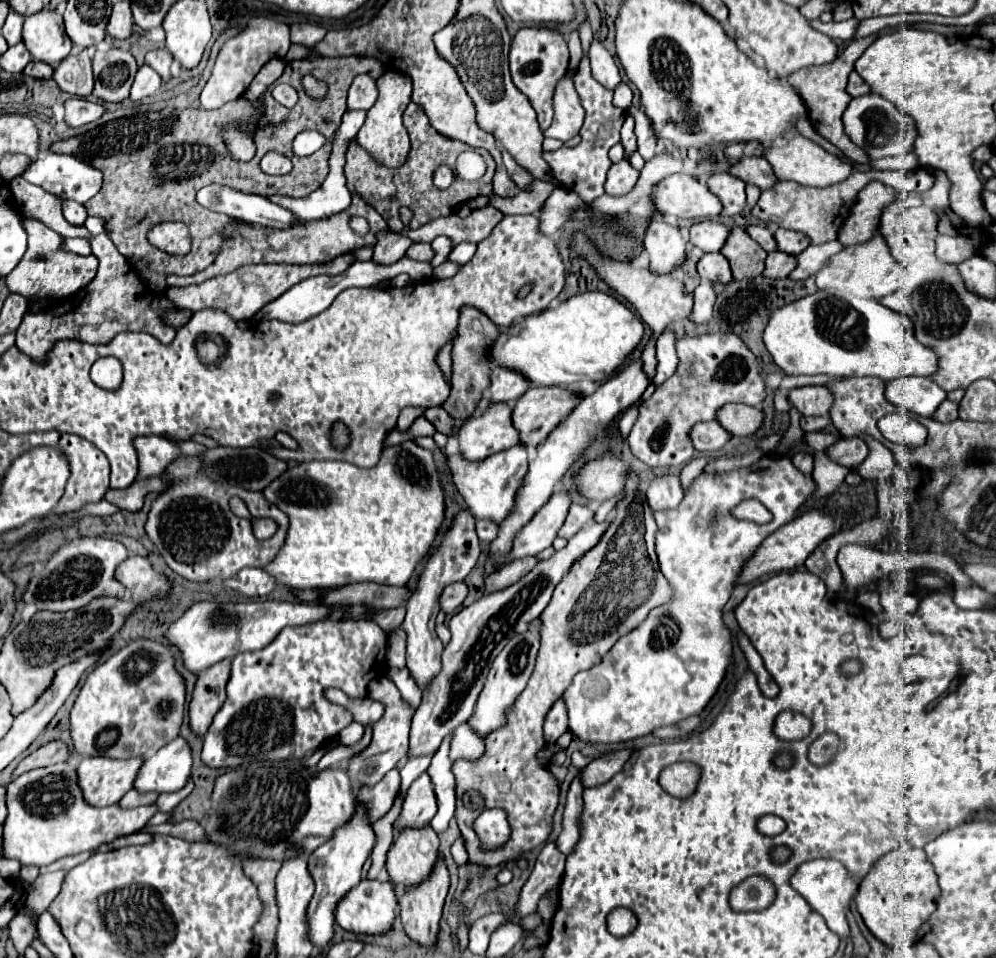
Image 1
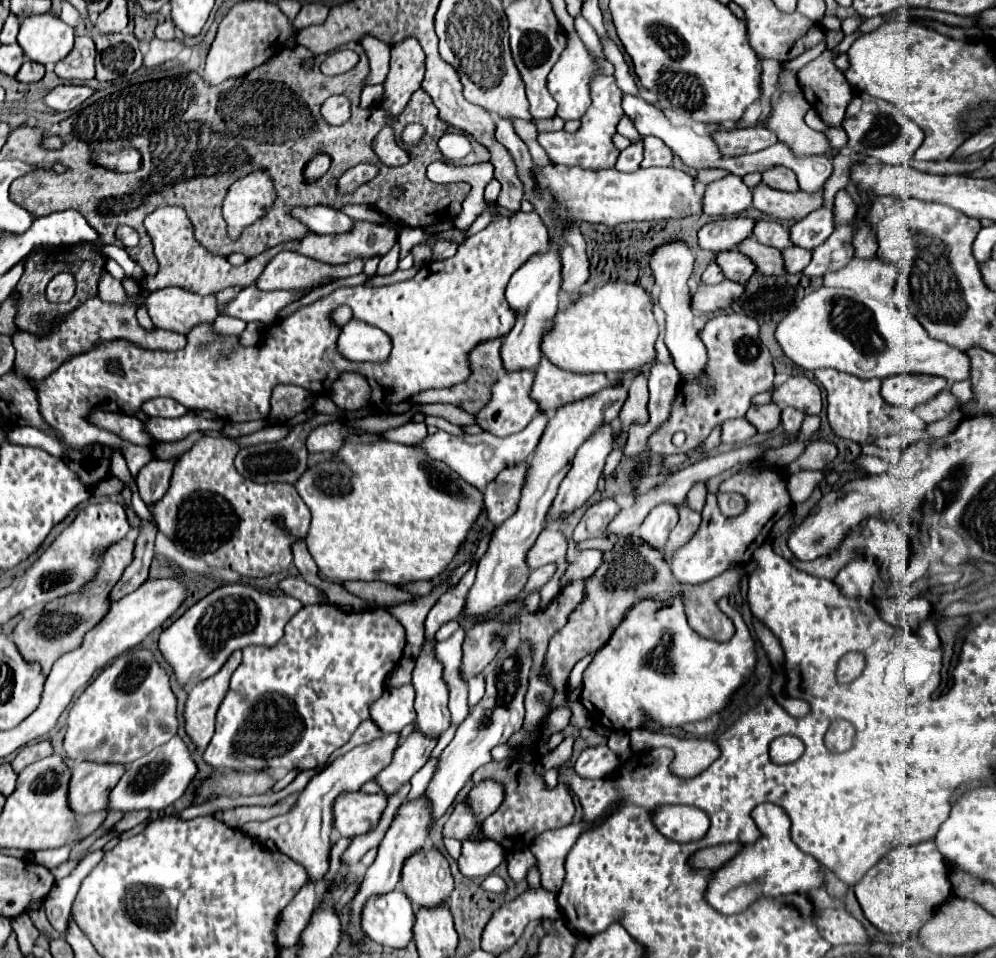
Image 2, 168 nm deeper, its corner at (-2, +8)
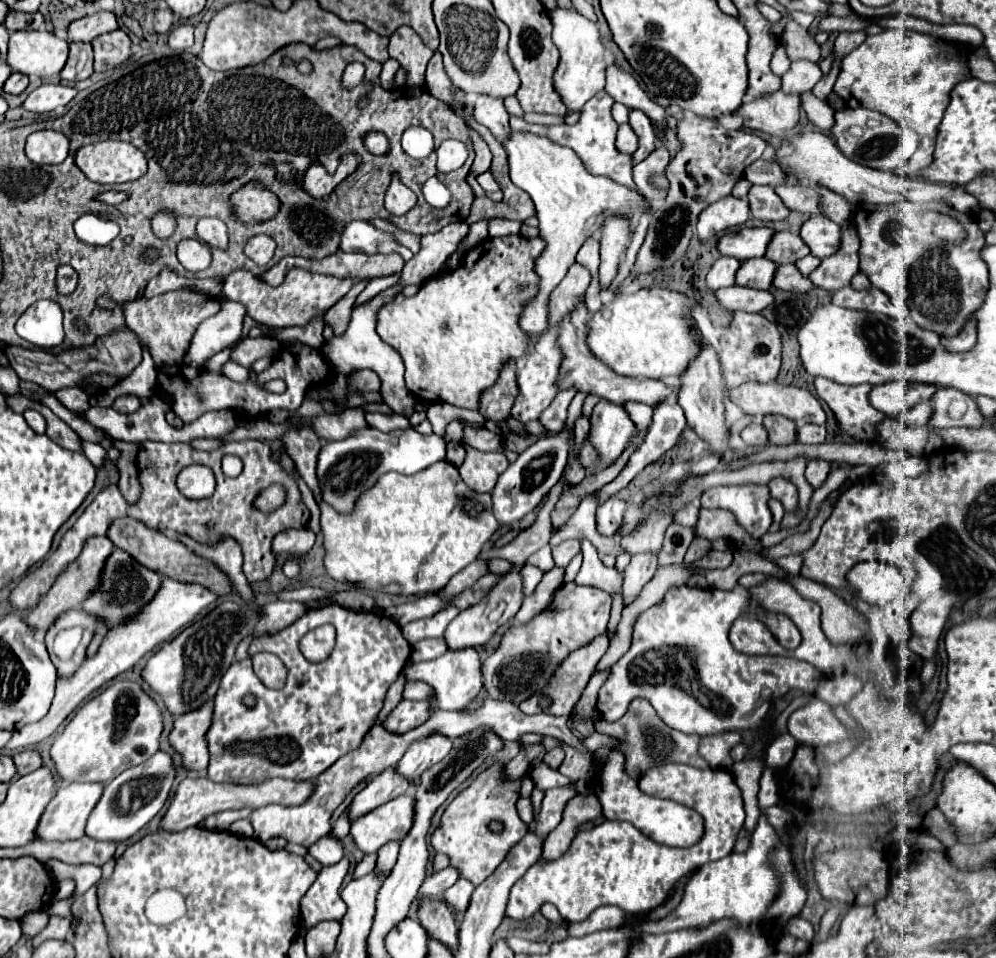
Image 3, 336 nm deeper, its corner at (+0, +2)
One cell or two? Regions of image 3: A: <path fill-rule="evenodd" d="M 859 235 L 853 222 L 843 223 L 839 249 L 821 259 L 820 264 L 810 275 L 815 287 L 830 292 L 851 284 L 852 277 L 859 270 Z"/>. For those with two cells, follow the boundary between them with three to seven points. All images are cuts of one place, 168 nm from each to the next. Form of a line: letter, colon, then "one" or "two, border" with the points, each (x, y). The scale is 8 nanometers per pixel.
A: one

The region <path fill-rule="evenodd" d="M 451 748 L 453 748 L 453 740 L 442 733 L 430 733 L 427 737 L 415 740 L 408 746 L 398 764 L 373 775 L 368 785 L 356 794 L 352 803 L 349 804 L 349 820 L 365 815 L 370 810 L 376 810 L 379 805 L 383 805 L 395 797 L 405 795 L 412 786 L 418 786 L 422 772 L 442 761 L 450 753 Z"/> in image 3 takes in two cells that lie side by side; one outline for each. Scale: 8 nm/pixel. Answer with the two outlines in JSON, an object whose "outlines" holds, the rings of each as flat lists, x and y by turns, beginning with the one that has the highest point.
{"outlines":[[[430,733,415,740,406,749,402,759,395,765,398,773,405,775,412,786,418,786,422,772,439,763,450,753,453,740,442,733]],[[395,766,373,775,370,782,349,804,349,820,365,815,395,797,405,795,412,787,405,775,398,773]]]}

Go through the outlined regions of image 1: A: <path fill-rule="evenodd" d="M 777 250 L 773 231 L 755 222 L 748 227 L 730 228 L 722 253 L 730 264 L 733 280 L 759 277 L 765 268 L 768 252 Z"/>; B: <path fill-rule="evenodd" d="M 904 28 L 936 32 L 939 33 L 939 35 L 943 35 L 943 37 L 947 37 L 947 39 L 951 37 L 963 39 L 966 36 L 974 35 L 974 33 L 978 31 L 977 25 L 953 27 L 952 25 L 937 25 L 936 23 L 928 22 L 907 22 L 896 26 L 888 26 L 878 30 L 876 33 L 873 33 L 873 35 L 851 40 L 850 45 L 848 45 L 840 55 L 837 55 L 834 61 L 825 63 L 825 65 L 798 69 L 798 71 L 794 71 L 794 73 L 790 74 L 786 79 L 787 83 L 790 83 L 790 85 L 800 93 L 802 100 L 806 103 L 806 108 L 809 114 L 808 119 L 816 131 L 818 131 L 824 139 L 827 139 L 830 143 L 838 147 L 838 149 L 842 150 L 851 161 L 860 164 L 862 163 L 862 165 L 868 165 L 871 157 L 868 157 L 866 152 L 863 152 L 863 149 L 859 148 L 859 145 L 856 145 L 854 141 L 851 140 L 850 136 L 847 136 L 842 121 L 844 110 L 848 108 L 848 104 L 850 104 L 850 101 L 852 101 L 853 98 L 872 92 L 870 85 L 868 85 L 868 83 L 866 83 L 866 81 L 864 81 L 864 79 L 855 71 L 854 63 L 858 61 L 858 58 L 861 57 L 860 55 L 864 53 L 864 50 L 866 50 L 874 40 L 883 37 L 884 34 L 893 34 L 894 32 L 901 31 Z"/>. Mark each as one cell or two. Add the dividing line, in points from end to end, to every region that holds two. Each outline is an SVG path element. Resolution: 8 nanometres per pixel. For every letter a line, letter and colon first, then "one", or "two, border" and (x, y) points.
A: two, border (745, 229), (745, 232), (767, 252)
B: two, border (854, 71), (848, 76), (846, 86), (847, 92), (853, 97)

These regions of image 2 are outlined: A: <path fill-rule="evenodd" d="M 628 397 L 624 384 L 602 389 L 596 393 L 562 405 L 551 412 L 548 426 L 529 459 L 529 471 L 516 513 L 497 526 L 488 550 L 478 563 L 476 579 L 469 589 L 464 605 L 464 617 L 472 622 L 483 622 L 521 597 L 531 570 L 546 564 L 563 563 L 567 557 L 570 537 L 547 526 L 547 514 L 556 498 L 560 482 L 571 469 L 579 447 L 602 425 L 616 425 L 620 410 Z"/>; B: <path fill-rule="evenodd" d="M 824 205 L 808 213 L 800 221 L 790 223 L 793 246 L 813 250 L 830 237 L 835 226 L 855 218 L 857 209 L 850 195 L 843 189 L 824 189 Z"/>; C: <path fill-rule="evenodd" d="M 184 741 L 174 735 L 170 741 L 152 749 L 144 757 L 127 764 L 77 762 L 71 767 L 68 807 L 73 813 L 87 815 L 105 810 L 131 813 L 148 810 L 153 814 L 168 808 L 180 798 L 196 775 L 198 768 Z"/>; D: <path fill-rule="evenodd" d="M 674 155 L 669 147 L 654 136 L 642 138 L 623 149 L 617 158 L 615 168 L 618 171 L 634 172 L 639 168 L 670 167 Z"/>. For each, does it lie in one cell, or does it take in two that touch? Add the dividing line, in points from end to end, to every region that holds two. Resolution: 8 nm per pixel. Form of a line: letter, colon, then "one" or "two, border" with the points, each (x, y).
A: two, border (546, 525), (539, 532), (533, 545), (526, 553), (526, 562), (530, 570)
B: two, border (840, 189), (834, 196), (833, 202), (835, 225)
C: two, border (125, 766), (123, 773), (109, 791), (105, 809)
D: two, border (643, 138), (642, 158), (639, 162), (640, 167)

